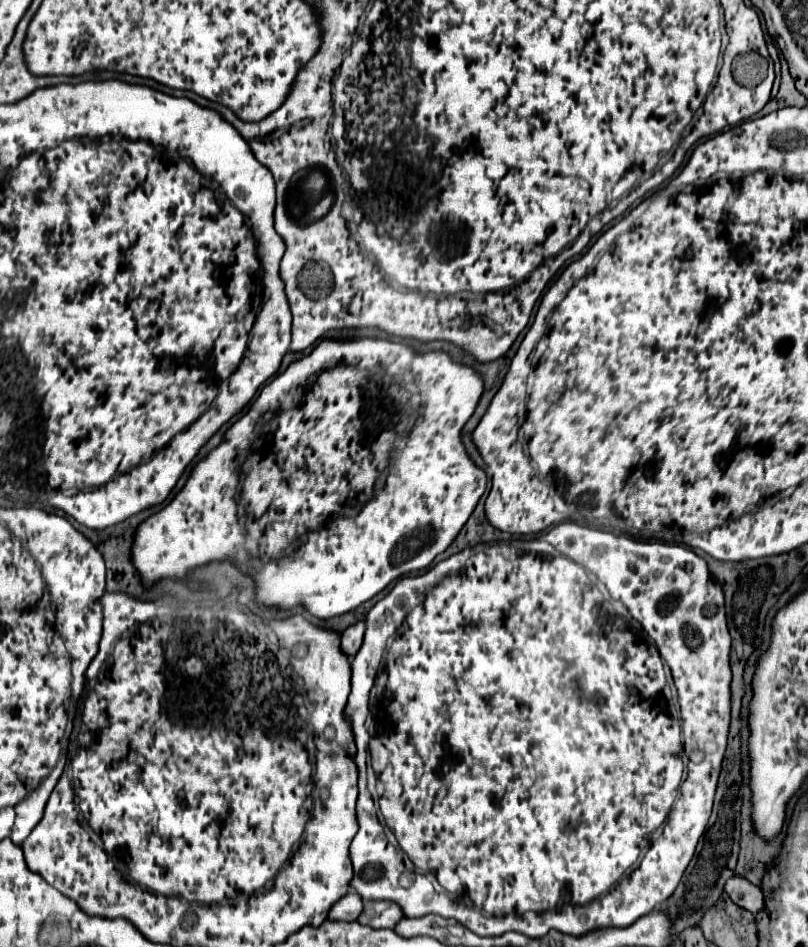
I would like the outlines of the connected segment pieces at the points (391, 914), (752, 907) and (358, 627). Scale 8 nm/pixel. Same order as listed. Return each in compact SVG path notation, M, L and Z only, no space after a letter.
M384 900L384 902L366 902L358 922L376 928L394 928L402 918L404 918L402 908L396 902Z
M730 878L724 884L724 892L738 904L744 906L746 910L750 910L752 914L758 914L764 910L764 894L758 886L750 884L744 878Z
M356 622L352 626L348 626L344 632L342 632L342 650L348 654L348 656L354 656L360 646L362 646L362 638L364 638L364 630L366 630L366 624L364 622Z

